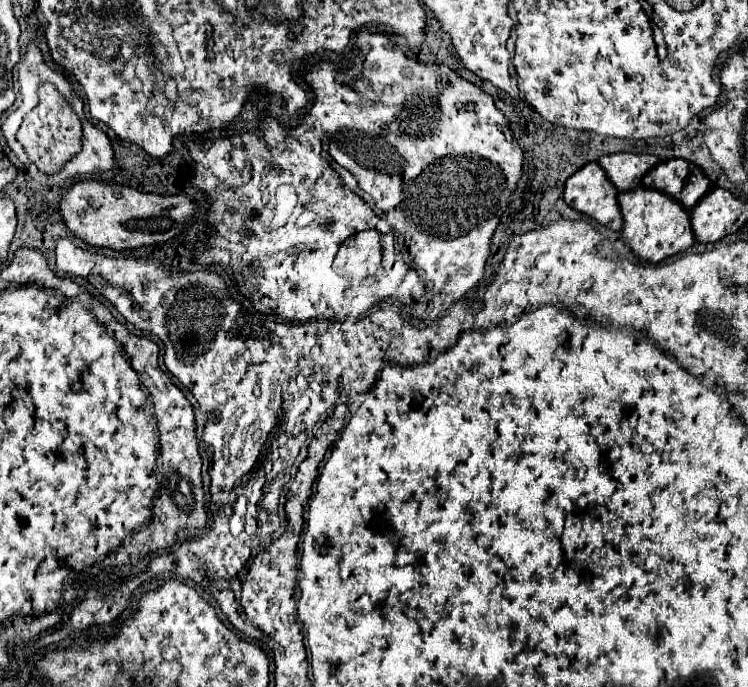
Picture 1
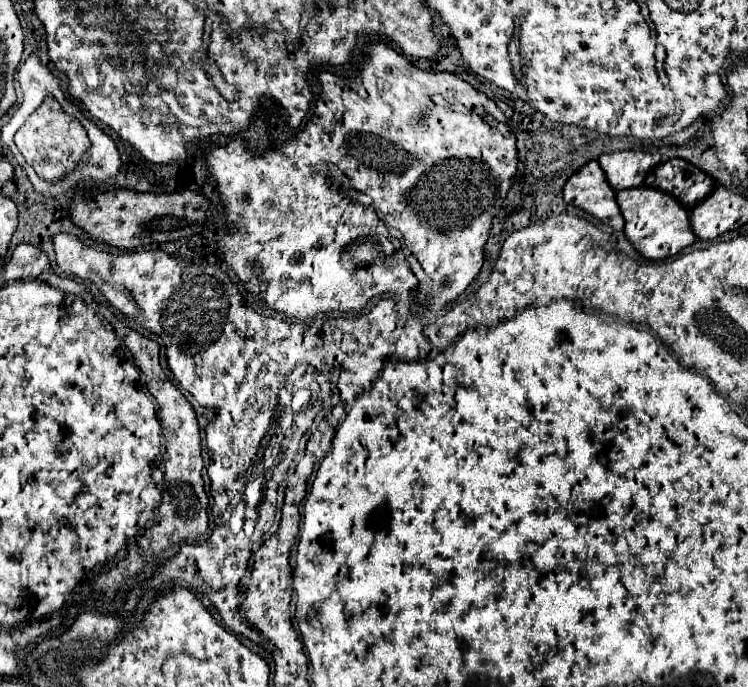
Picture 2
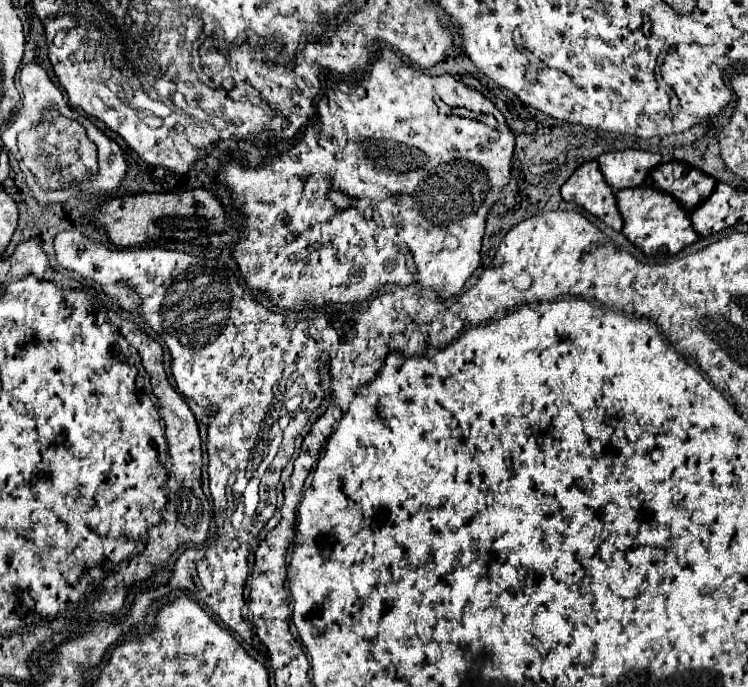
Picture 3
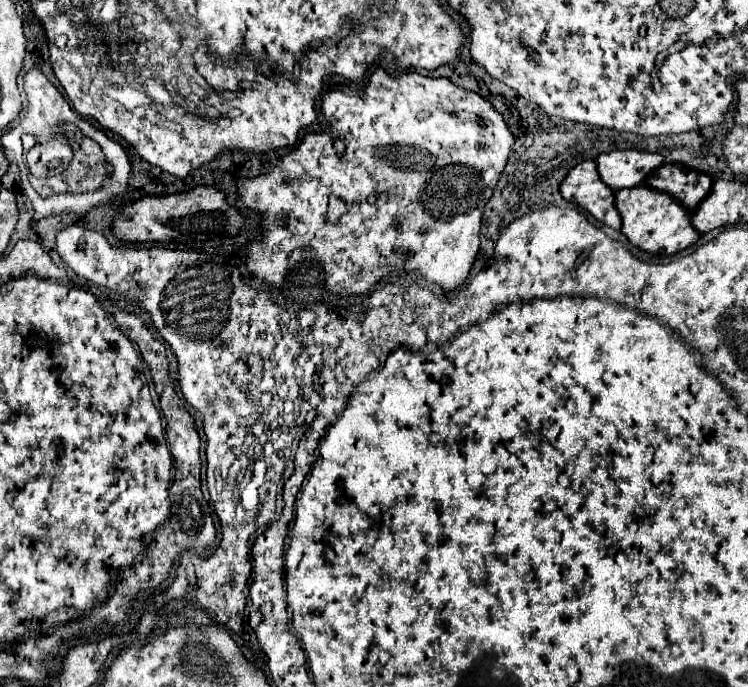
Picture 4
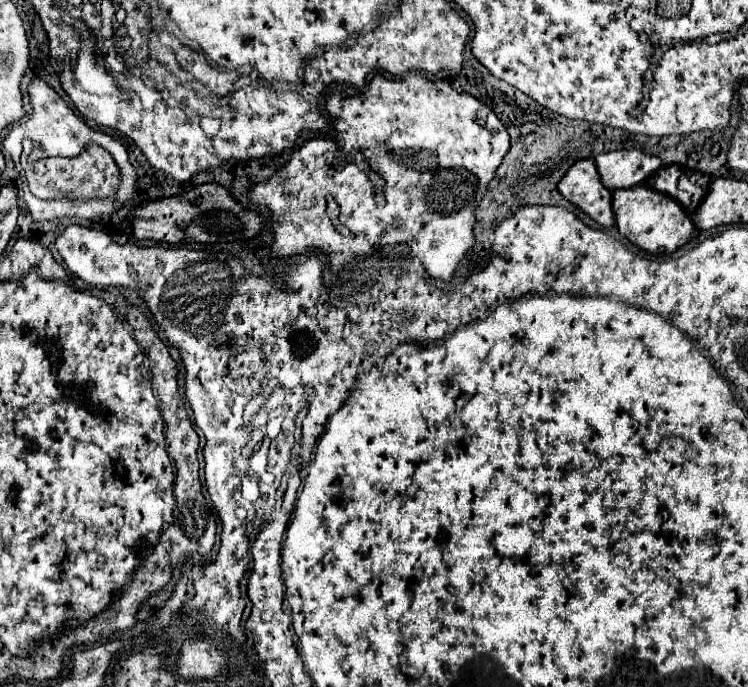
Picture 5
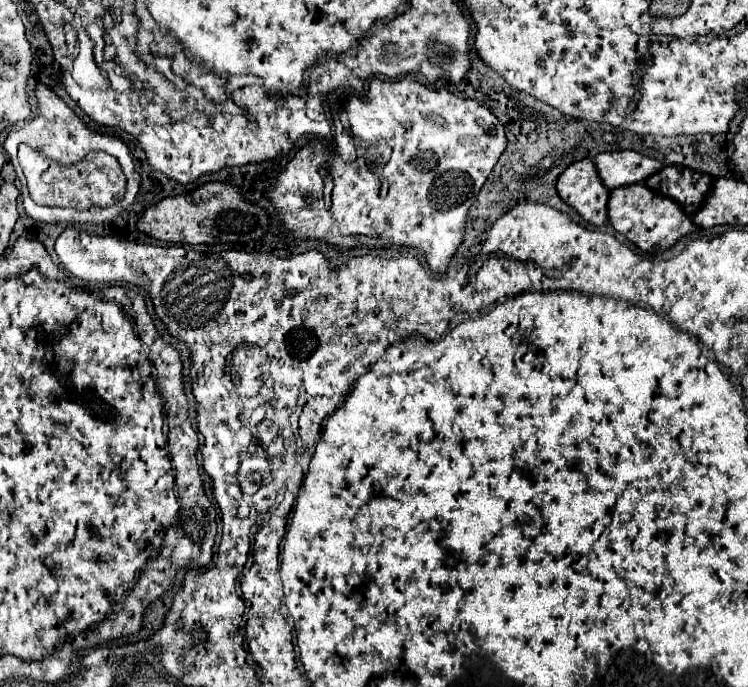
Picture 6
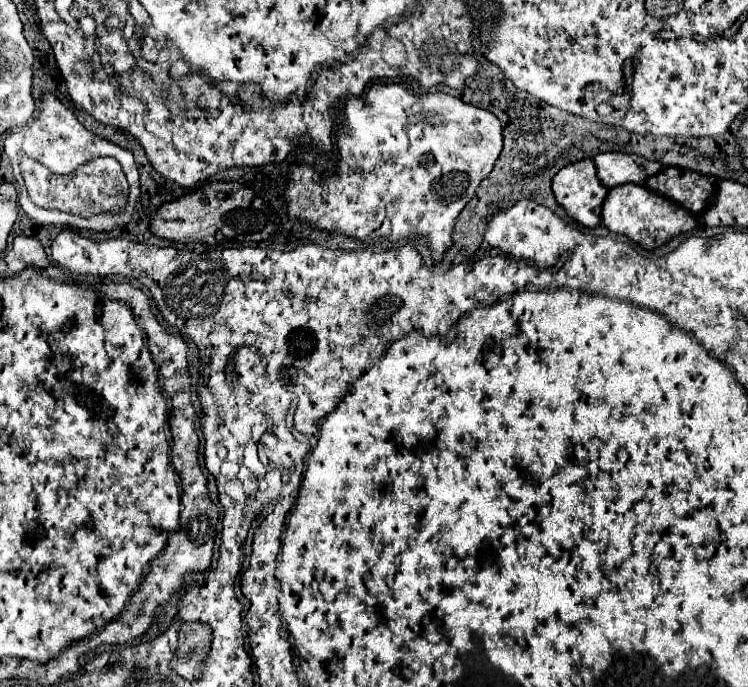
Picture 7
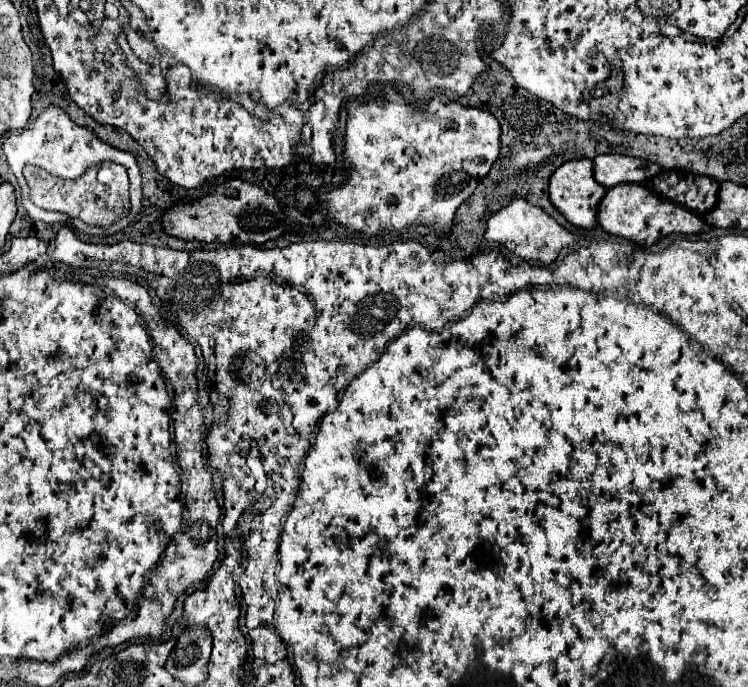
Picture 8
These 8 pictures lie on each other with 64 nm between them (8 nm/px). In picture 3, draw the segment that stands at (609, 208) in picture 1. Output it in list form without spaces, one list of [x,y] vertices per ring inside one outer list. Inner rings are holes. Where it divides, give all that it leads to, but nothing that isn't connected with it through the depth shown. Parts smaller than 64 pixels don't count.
[[[596,160],[582,164],[562,186],[562,198],[582,206],[614,230],[622,230],[622,216],[616,208],[612,188],[604,182]]]

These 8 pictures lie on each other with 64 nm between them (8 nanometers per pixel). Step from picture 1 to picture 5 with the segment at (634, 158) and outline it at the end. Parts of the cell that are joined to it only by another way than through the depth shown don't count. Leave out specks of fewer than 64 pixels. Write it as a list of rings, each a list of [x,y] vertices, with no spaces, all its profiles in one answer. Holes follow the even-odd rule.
[[[614,150],[598,154],[594,162],[600,172],[602,184],[608,190],[632,188],[662,166],[660,158],[648,156],[640,150]]]

